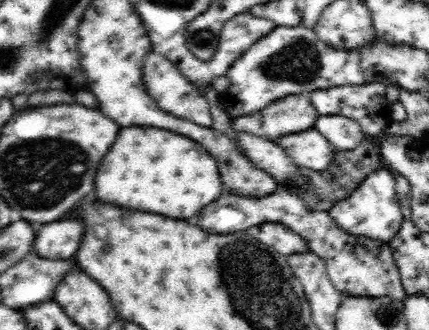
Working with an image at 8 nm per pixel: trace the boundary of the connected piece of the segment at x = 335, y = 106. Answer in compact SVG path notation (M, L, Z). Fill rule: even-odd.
M372 83L361 87L333 87L325 90L315 90L309 94L313 106L320 115L343 115L361 124L367 137L380 137L388 124L393 122L391 116L393 104L400 102L399 88L385 86L382 83Z

